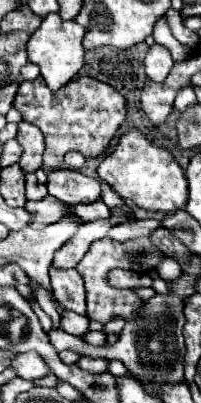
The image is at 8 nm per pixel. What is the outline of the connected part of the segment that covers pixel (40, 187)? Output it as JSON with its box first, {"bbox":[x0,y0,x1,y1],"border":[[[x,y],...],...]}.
{"bbox":[27,174,47,200],"border":[[[27,174],[27,200],[43,200],[47,196],[47,188],[45,184],[39,184],[35,174]]]}

